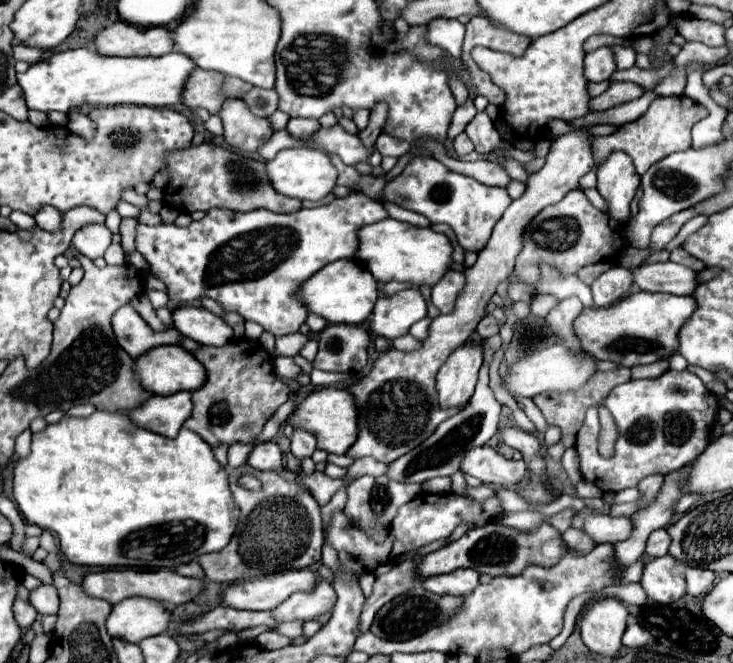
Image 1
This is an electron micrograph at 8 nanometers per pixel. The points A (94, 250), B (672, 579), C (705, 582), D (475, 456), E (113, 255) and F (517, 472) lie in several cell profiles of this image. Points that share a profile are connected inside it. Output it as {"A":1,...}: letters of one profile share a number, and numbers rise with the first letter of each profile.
{"A":1,"B":2,"C":3,"D":4,"E":5,"F":4}

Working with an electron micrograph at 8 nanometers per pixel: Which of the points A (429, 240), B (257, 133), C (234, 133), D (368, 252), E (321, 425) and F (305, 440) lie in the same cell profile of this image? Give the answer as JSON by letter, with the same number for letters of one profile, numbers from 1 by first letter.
{"A":1,"B":2,"C":2,"D":1,"E":3,"F":4}

